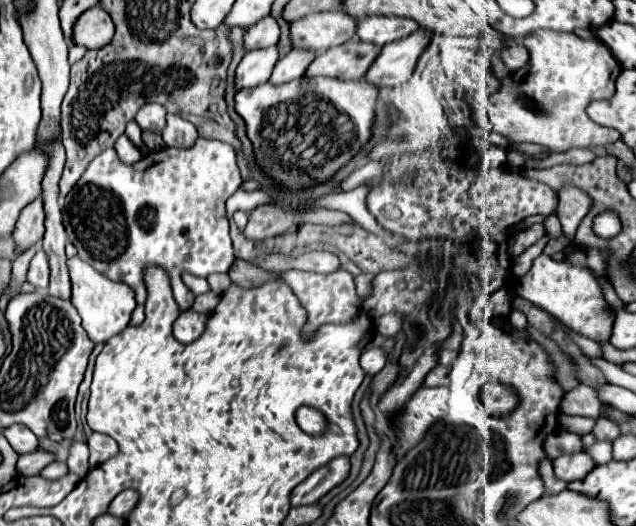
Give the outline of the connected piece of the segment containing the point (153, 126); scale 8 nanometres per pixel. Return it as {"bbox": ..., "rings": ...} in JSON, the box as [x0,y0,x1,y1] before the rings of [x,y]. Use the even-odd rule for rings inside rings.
{"bbox":[136,104,166,132],"rings":[[[144,104],[136,112],[136,122],[142,130],[162,132],[162,128],[166,124],[166,108],[160,104]]]}

